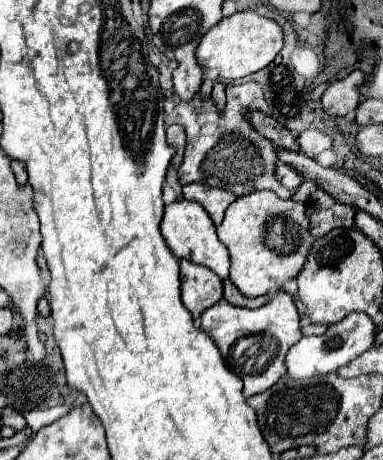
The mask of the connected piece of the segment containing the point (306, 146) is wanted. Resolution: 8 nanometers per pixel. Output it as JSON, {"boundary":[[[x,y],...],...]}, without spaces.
{"boundary":[[[316,129],[300,133],[300,135],[296,137],[296,143],[298,143],[298,147],[300,147],[300,153],[304,153],[304,155],[310,157],[310,159],[314,159],[314,157],[316,157],[318,153],[322,153],[324,149],[330,149],[330,147],[332,147],[332,139],[330,139],[326,133],[316,131]]]}

